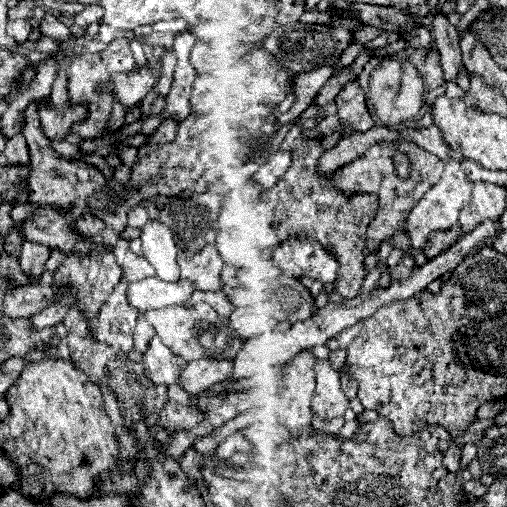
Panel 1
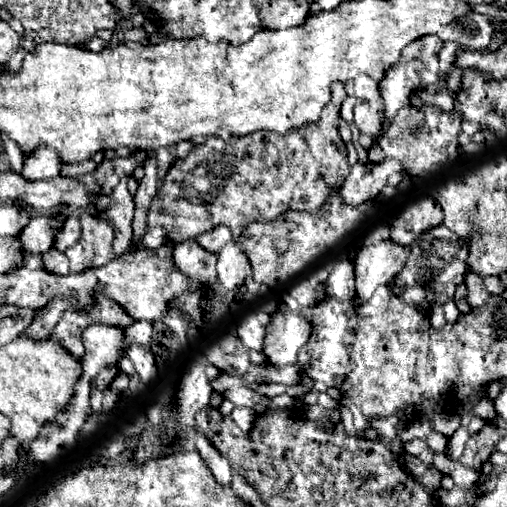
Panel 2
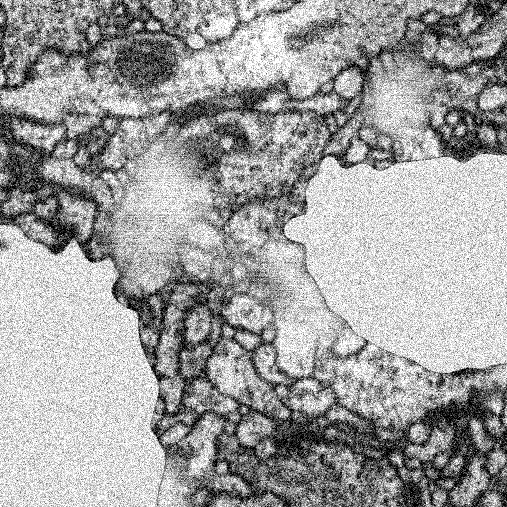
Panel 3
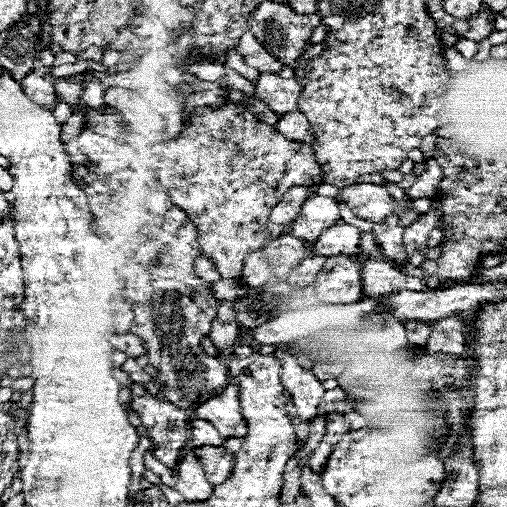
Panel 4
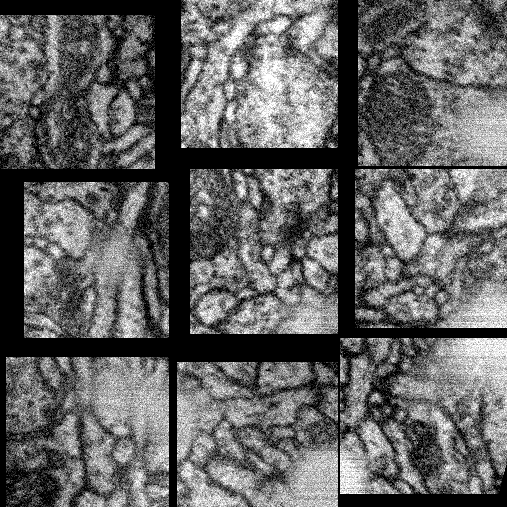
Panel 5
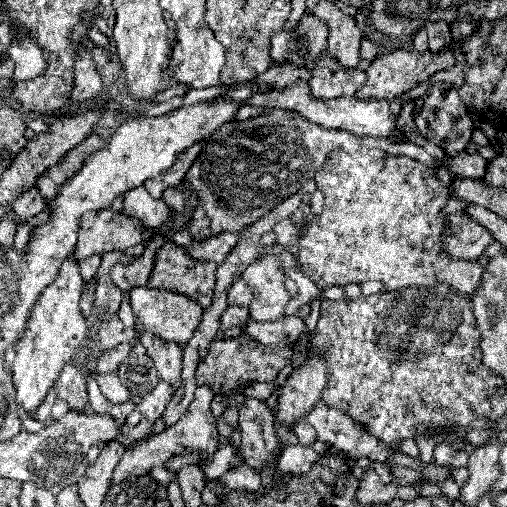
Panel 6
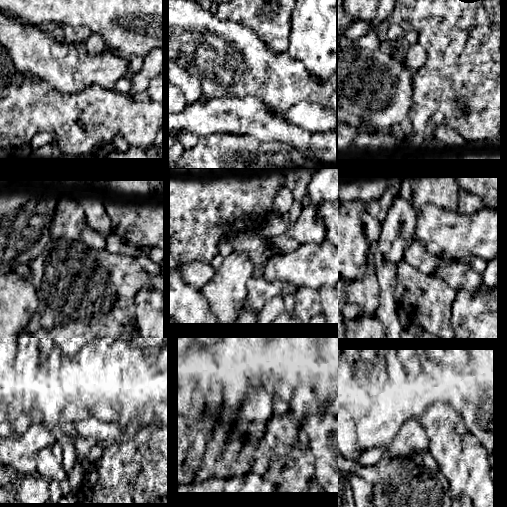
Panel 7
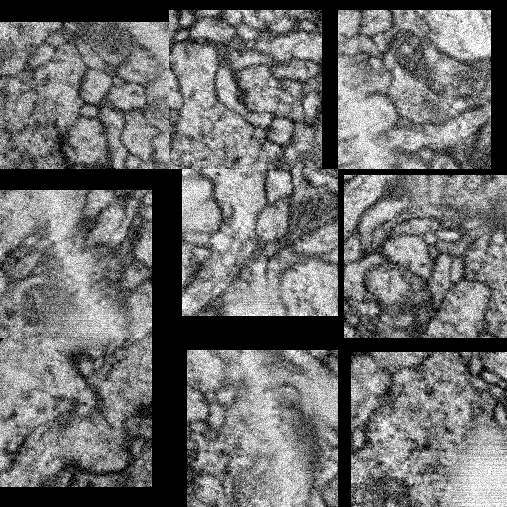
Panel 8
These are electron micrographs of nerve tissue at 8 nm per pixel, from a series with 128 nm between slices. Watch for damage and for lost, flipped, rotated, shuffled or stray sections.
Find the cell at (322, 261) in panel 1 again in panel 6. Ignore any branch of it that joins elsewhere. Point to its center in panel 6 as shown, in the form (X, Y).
(173, 317)

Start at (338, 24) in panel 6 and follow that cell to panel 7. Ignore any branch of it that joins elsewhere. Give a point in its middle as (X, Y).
(157, 62)

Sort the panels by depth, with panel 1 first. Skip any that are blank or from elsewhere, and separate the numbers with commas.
1, 8, 4, 2, 3, 7, 5, 6

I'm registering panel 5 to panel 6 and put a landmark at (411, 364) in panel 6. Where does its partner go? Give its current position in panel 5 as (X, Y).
(439, 153)

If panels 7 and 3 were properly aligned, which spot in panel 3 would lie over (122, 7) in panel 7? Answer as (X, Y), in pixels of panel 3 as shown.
(389, 3)

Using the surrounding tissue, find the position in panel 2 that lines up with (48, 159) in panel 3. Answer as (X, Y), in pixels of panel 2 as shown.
(61, 177)

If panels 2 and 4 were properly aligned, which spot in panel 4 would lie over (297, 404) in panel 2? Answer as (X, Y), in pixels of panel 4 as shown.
(427, 193)

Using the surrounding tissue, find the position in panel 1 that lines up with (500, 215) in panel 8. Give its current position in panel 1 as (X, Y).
(276, 148)

